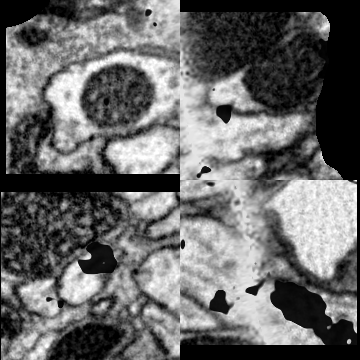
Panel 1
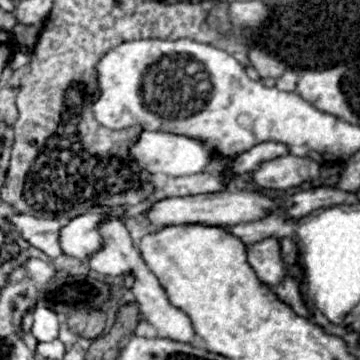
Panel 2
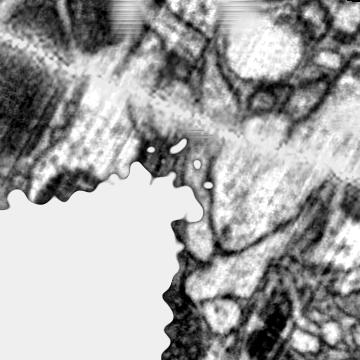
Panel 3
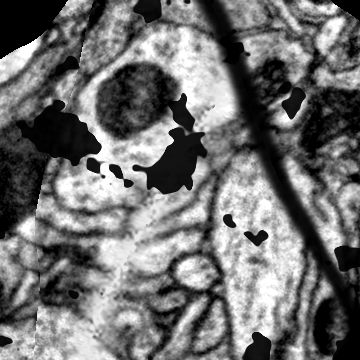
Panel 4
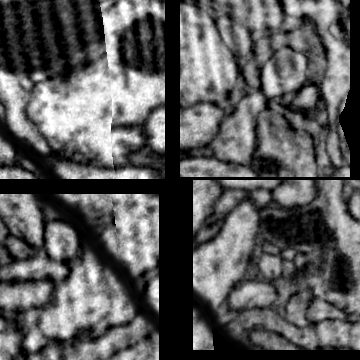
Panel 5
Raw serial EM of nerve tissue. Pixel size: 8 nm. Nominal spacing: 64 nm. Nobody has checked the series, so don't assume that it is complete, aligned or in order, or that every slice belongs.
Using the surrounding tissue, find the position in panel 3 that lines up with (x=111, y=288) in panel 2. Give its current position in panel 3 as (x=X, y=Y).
(x=274, y=275)

